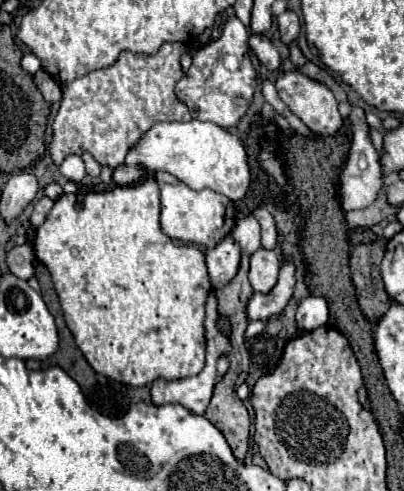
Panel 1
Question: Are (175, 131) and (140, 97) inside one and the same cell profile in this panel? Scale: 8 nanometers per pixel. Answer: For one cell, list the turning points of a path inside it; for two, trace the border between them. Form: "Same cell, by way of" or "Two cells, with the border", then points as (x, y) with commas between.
Two cells, with the border (125, 159), (130, 148), (133, 148), (133, 145), (137, 144), (146, 135), (146, 132), (154, 127), (154, 124), (173, 121), (189, 122), (191, 119)

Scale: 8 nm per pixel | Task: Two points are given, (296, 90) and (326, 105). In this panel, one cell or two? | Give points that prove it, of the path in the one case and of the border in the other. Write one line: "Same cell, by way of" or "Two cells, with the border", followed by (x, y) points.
Same cell, by way of (313, 99)

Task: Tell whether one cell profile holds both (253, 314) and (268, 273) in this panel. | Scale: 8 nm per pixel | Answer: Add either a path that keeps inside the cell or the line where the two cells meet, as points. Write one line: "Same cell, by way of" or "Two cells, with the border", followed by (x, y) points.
Two cells, with the border (255, 293), (268, 294), (268, 292), (270, 292), (270, 290), (274, 288), (276, 282), (278, 281), (282, 260)

